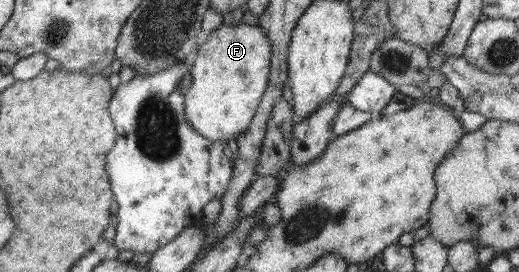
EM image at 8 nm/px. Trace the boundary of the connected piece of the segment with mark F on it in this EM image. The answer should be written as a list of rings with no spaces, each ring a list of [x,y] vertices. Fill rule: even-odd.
[[[240,22],[238,25],[219,25],[200,46],[191,65],[192,84],[185,97],[185,114],[188,123],[210,141],[225,142],[236,140],[240,133],[248,129],[256,108],[261,102],[269,82],[271,64],[271,43],[261,26]]]

